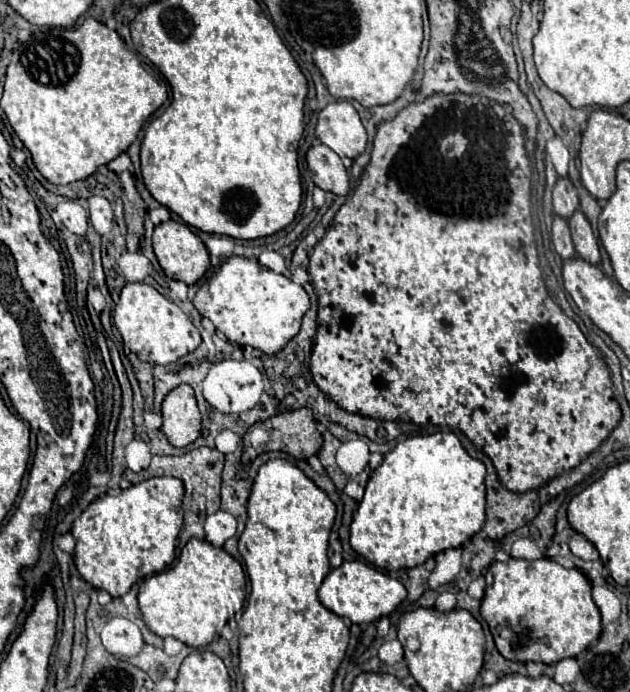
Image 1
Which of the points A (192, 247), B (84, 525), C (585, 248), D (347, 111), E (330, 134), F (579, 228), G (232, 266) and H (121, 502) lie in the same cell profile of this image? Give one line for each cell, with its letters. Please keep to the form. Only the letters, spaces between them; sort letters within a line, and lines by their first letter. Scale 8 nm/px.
A
B H
C F
D E
G

